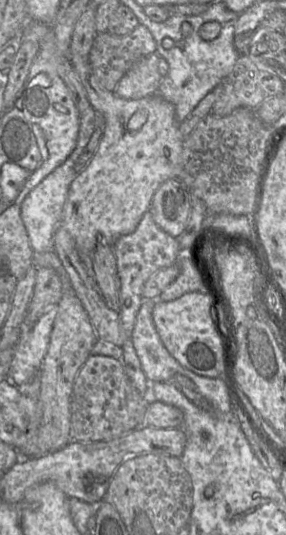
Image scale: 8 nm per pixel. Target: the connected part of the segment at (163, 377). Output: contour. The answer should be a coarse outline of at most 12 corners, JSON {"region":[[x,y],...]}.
{"region":[[143,299],[132,342],[149,382],[186,374],[156,331],[156,299]]}

